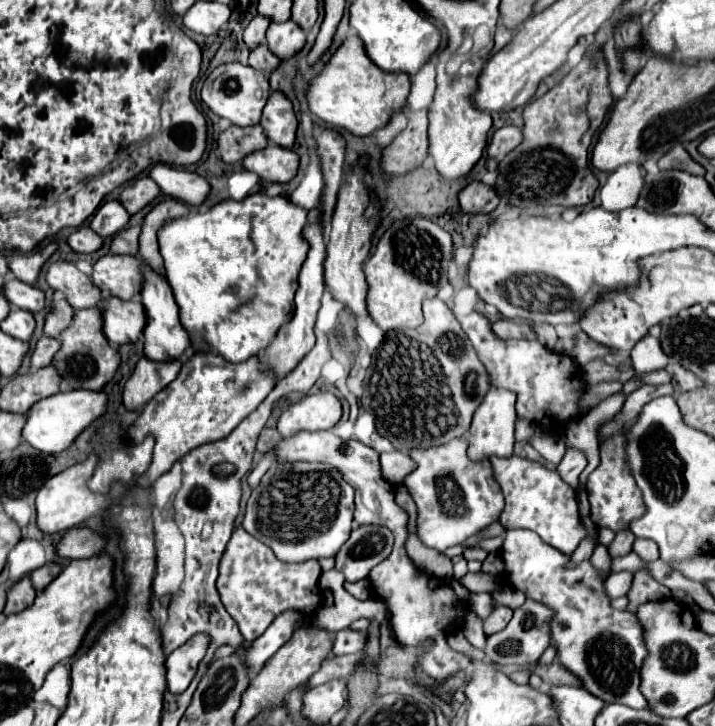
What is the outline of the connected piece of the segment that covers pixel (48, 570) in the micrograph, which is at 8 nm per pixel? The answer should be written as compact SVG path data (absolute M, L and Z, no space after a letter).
M46 563L44 567L40 567L40 569L36 569L36 571L30 573L30 581L32 581L32 585L34 585L36 591L42 591L60 571L62 571L60 563Z

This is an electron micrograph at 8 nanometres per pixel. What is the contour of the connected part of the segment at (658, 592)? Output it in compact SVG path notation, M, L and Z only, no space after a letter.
M638 569L634 573L634 583L628 591L628 599L630 599L628 611L634 613L638 605L642 605L650 599L654 601L654 599L664 599L664 597L670 597L670 589L666 589L664 585L654 581L648 569Z

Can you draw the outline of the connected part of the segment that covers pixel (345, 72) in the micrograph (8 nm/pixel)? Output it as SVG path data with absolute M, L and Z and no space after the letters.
M348 35L334 51L324 69L310 79L306 87L308 109L326 125L346 129L352 135L366 137L374 129L384 127L392 113L406 103L410 93L410 79L402 73L386 73L378 69L364 51L362 41L356 35Z

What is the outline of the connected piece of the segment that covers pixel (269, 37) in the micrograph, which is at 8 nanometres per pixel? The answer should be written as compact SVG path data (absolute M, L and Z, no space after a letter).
M288 19L286 23L270 23L266 31L266 41L274 55L278 55L280 59L288 59L302 49L306 33L302 31L302 27L298 27L298 23Z

